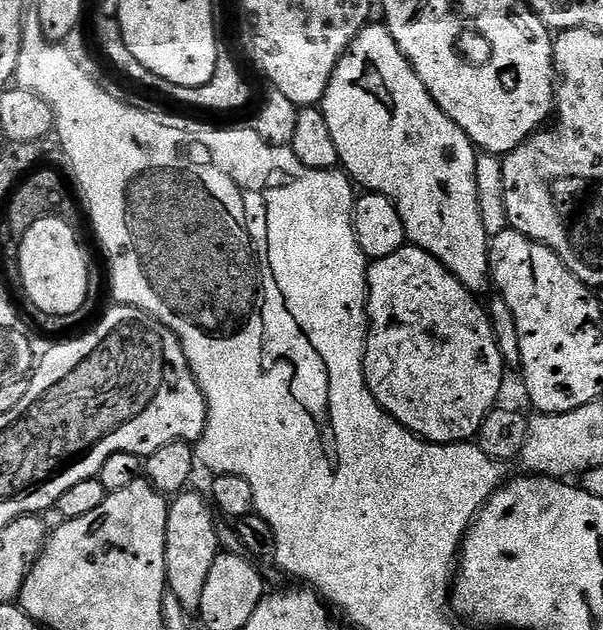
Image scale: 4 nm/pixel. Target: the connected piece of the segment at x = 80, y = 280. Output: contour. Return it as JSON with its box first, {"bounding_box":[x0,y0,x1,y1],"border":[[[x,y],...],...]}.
{"bounding_box":[18,217,92,317],"border":[[[57,217],[41,219],[26,230],[19,242],[22,243],[18,247],[18,271],[22,274],[22,287],[31,305],[50,315],[46,317],[65,317],[76,313],[76,309],[80,309],[88,297],[92,272],[86,264],[82,243],[74,229]]]}

